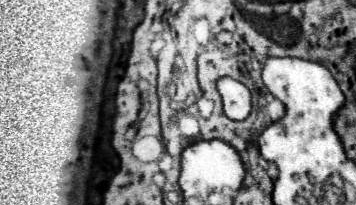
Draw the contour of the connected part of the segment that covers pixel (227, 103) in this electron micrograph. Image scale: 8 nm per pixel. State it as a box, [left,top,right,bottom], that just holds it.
[218,78,252,120]

